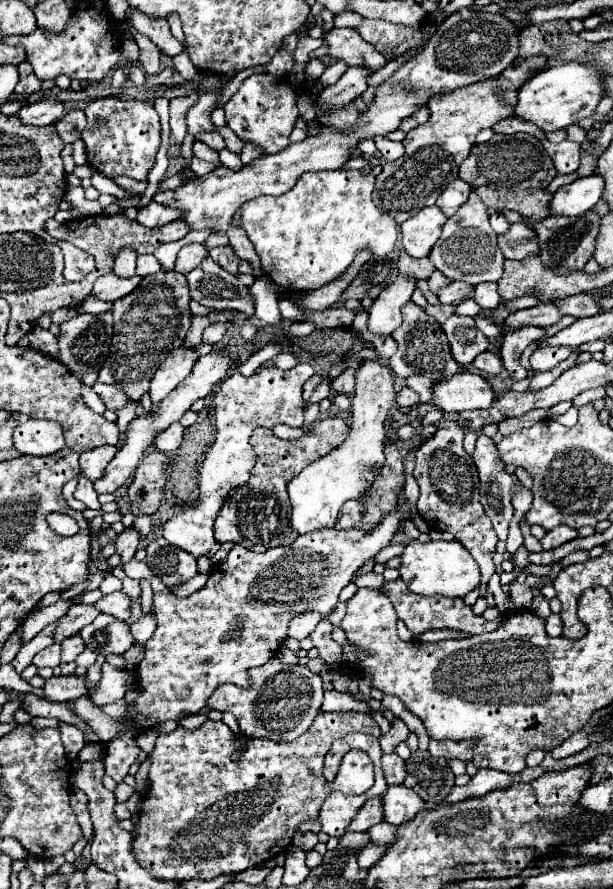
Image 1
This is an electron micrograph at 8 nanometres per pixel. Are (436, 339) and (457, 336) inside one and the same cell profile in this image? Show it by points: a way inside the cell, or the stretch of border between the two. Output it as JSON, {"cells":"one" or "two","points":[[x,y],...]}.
{"cells":"two","points":[[441,325],[446,333],[456,362],[464,368]]}

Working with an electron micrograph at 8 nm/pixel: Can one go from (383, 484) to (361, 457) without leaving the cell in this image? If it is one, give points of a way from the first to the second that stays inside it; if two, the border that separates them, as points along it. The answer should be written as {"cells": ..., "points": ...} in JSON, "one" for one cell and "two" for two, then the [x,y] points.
{"cells":"two","points":[[335,527],[339,511],[343,508],[343,505],[351,499],[360,499],[366,495],[376,472],[379,471],[384,463],[385,443]]}

